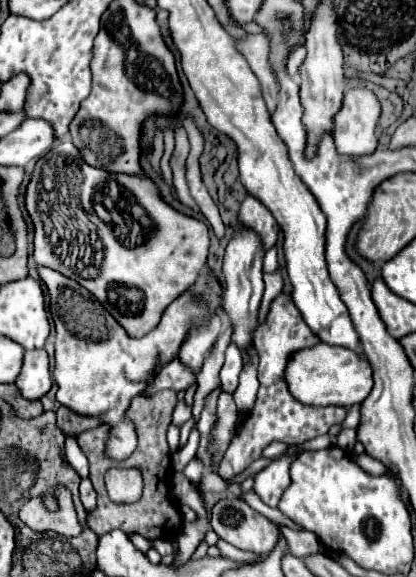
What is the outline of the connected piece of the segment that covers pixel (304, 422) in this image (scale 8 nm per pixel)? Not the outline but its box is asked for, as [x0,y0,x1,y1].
[219,313,345,479]

